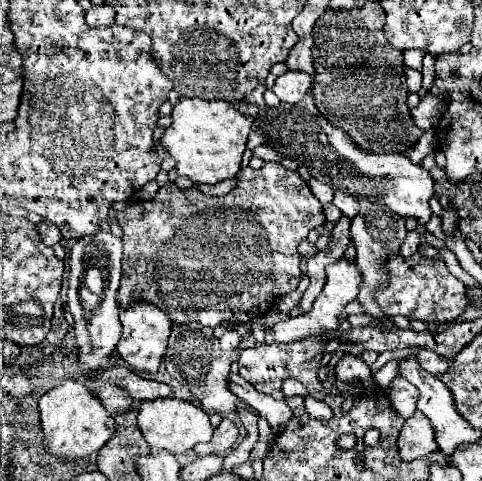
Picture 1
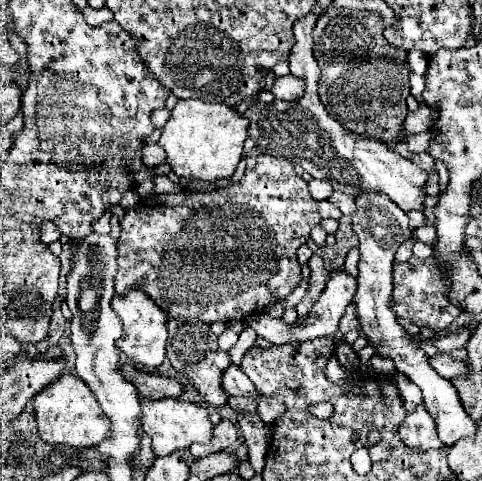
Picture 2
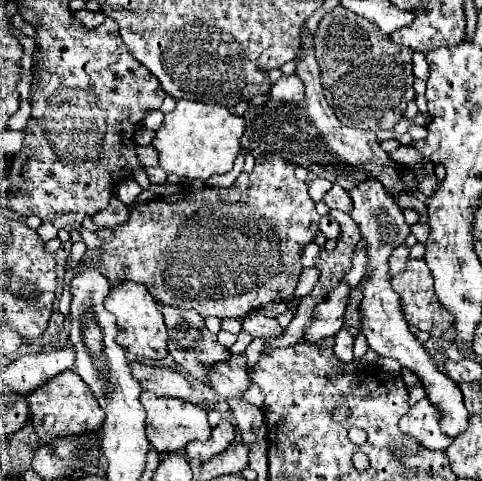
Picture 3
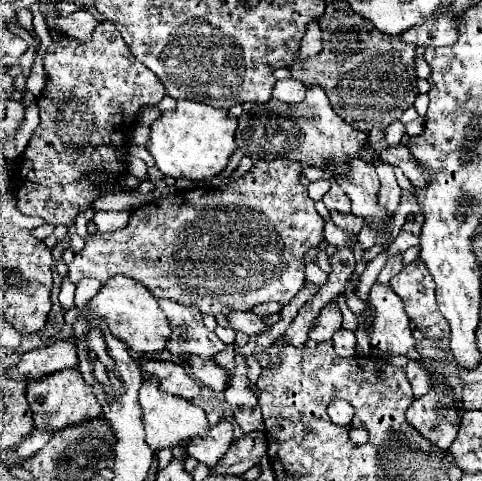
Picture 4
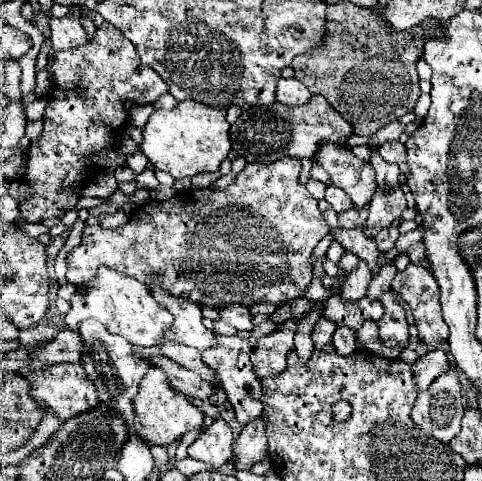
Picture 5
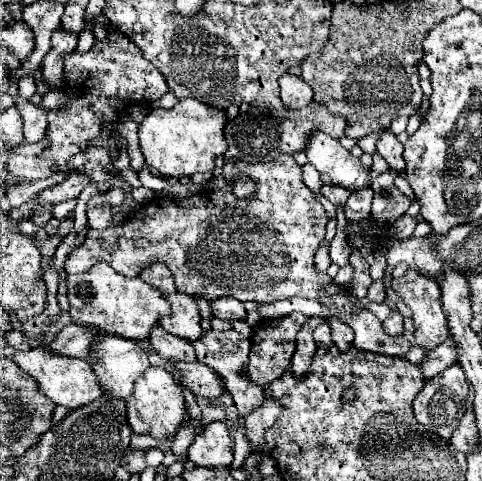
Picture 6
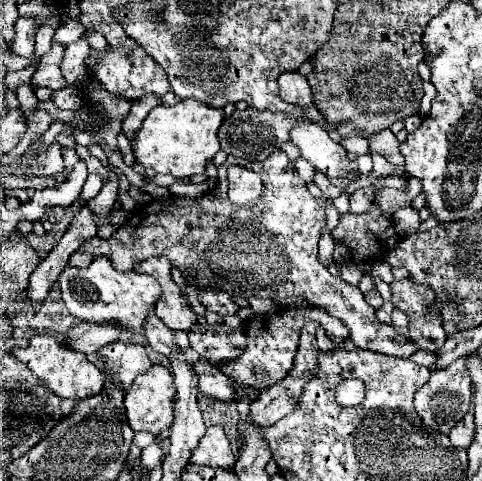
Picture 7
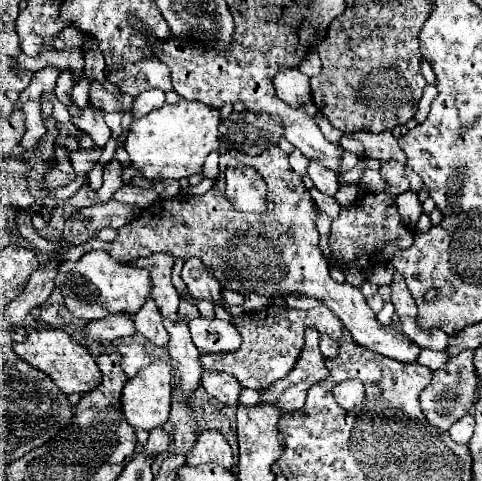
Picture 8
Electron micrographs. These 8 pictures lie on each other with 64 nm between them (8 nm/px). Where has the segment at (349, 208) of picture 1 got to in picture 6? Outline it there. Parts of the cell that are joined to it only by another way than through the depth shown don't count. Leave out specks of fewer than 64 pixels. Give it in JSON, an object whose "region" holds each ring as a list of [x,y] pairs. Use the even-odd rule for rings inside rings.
{"region":[[[324,184],[320,192],[322,192],[330,202],[334,202],[336,206],[338,206],[338,204],[344,204],[344,202],[348,200],[348,196],[350,196],[350,192],[348,192],[346,188],[340,188],[340,186],[334,186],[334,184]]]}

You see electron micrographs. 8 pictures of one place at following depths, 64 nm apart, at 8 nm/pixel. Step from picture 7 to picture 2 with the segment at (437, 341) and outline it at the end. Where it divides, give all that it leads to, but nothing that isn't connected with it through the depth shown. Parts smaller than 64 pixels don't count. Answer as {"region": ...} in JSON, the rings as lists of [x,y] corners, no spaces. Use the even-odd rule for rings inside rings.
{"region":[[[412,256],[408,262],[394,264],[394,304],[392,304],[392,310],[398,316],[408,318],[412,324],[416,324],[420,328],[426,326],[434,332],[444,332],[452,324],[452,320],[460,314],[460,308],[446,300],[448,282],[442,280],[442,272],[434,262],[436,262],[434,258],[420,260],[420,258]]]}

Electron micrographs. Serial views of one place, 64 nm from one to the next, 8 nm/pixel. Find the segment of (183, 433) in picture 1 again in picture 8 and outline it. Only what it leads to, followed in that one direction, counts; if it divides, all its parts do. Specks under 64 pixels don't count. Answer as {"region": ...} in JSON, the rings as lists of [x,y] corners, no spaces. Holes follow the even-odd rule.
{"region":[[[164,360],[152,362],[144,372],[138,372],[132,380],[126,382],[120,402],[122,402],[122,412],[132,428],[144,428],[152,430],[158,426],[164,426],[170,414],[170,382],[172,382],[172,368]]]}

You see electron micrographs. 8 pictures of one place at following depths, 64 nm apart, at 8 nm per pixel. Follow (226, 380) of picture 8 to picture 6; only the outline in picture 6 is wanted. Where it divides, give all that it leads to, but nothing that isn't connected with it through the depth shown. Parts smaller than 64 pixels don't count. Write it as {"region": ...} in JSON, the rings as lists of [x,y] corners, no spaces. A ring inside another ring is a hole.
{"region":[[[176,362],[176,368],[184,374],[184,384],[196,394],[204,398],[220,398],[226,388],[220,380],[220,374],[206,368],[206,364],[198,362]]]}

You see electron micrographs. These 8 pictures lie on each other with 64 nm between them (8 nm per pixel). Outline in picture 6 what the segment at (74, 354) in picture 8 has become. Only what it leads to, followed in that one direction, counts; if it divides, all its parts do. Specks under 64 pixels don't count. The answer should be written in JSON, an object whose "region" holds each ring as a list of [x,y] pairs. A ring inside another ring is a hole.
{"region":[[[40,344],[34,346],[26,352],[14,352],[12,360],[24,370],[28,372],[40,386],[40,390],[54,402],[54,404],[64,404],[70,410],[84,406],[96,398],[102,396],[102,388],[100,382],[96,380],[96,374],[92,372],[92,366],[82,360],[82,358],[74,358],[74,356],[56,356],[54,352],[48,352],[48,344]]]}

